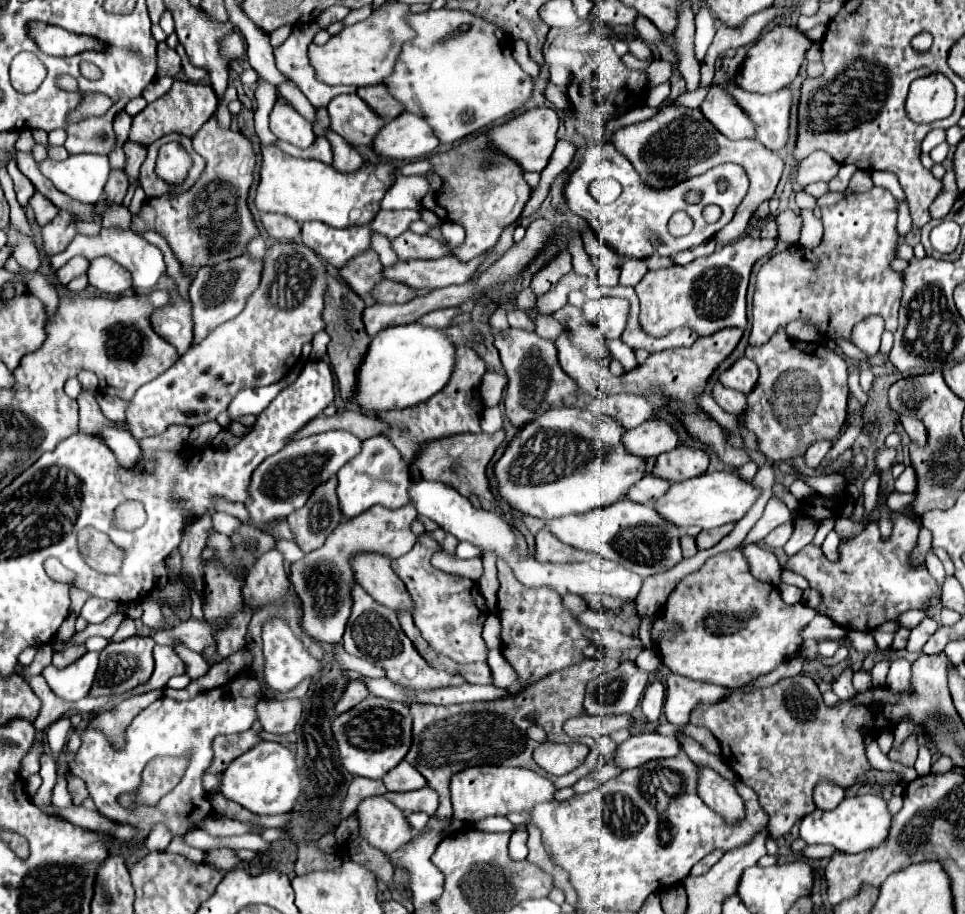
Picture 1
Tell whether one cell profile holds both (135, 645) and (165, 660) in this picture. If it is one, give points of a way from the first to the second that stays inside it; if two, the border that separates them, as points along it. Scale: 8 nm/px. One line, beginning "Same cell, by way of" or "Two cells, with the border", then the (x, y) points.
Two cells, with the border (132, 693), (133, 689), (142, 684), (147, 684), (152, 677), (155, 668), (155, 659), (153, 659), (154, 644)

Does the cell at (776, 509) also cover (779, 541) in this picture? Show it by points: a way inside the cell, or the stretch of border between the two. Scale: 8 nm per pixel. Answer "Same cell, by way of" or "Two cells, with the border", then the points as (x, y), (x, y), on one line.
Two cells, with the border (762, 544), (764, 538), (770, 532), (772, 532), (772, 530), (775, 530), (776, 528), (778, 528), (778, 526), (783, 525), (783, 523), (793, 521)

